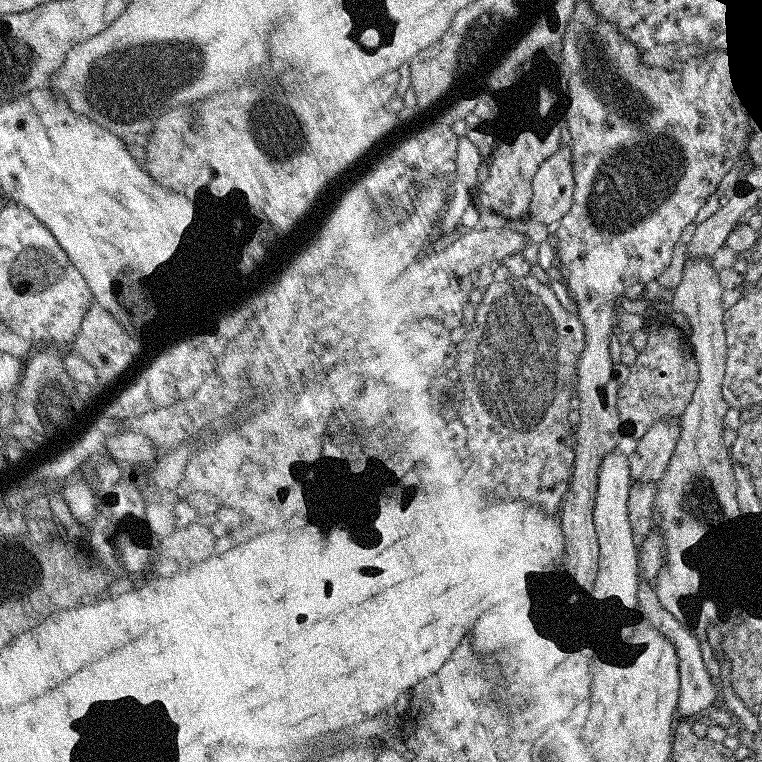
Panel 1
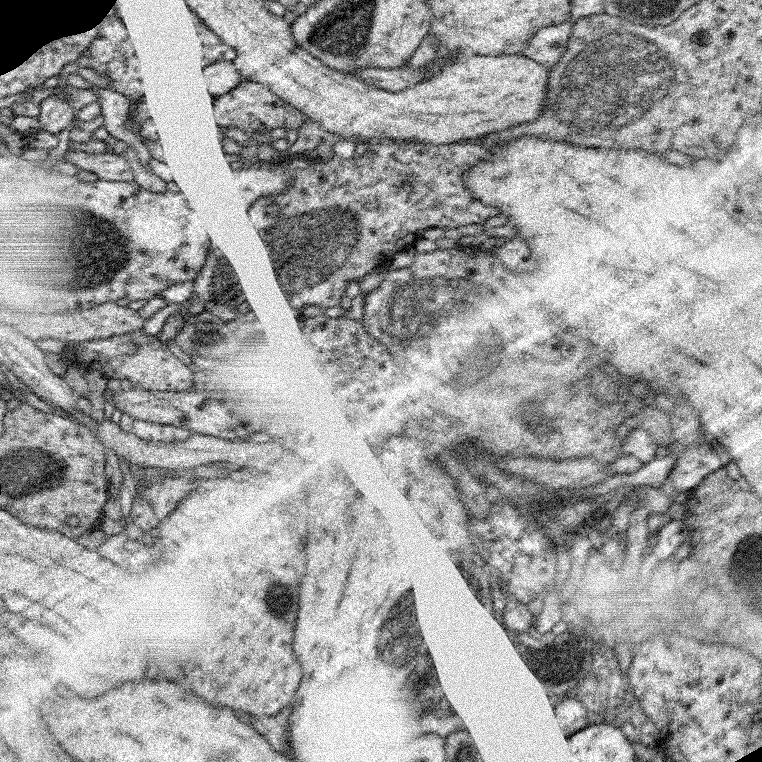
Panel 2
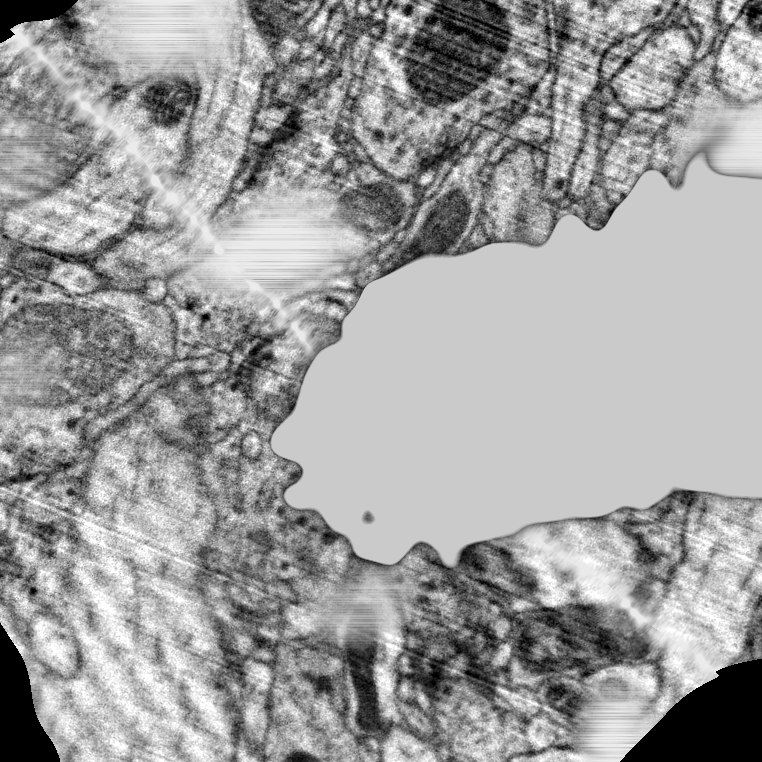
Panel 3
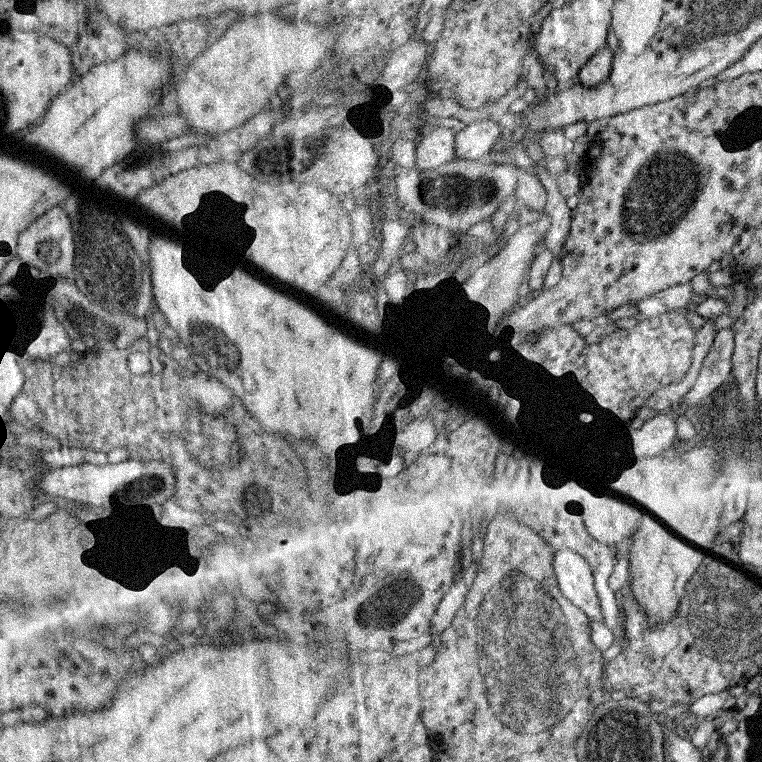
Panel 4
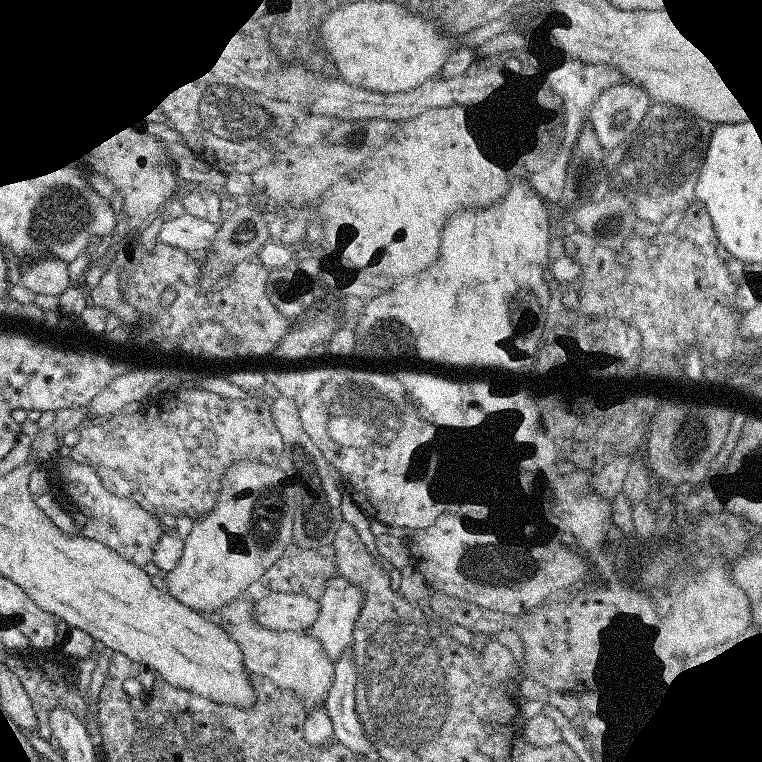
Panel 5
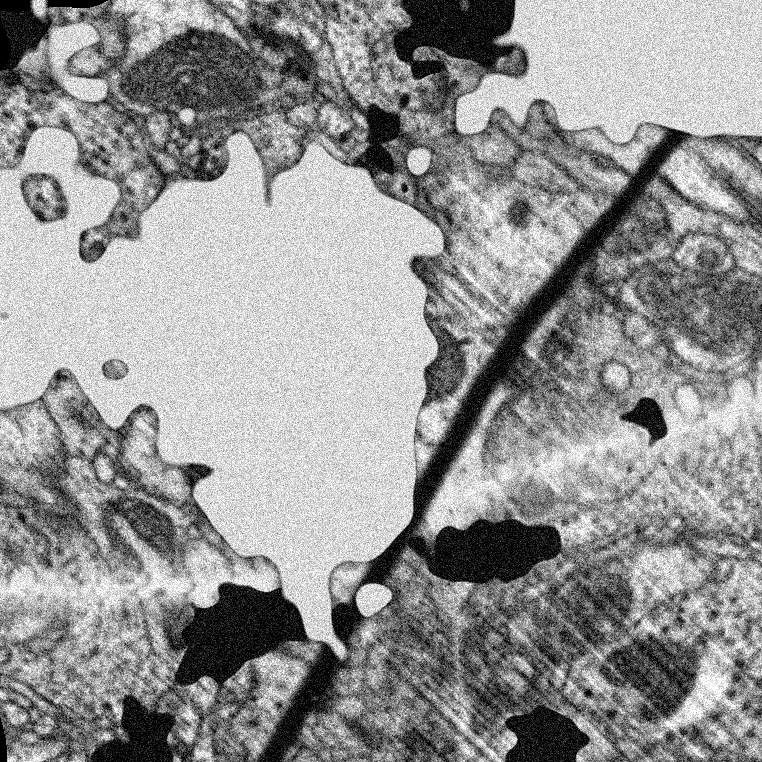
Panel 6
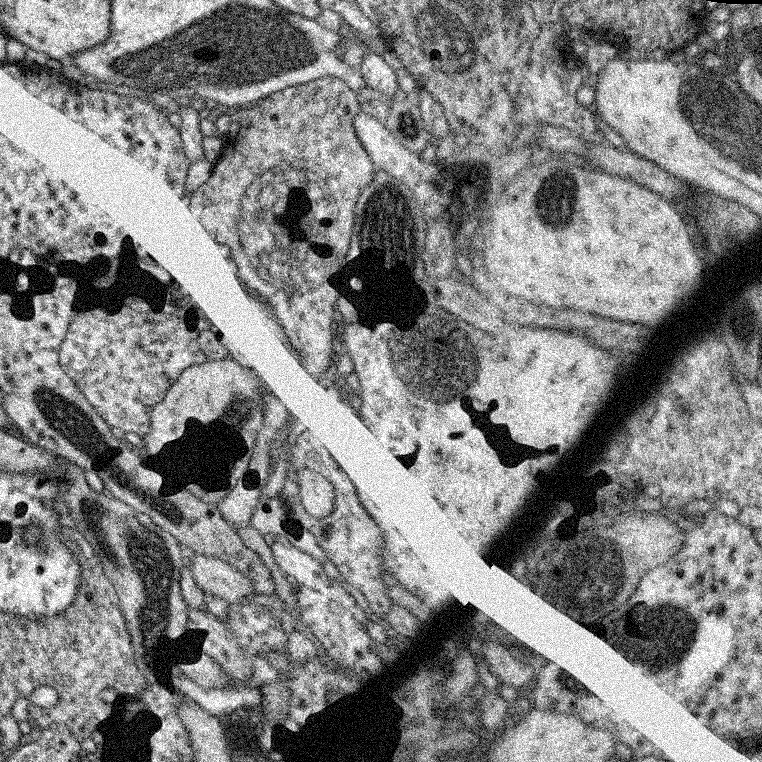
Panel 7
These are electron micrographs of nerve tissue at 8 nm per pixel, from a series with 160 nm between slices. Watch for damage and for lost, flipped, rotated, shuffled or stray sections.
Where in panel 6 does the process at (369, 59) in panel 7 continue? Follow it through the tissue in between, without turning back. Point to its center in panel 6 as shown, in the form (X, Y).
(333, 120)

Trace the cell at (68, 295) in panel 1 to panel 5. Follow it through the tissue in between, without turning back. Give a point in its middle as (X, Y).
(620, 110)

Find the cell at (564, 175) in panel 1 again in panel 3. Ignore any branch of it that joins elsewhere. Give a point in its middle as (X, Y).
(442, 222)

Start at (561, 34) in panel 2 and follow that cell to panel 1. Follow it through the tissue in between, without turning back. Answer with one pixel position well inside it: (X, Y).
(573, 678)

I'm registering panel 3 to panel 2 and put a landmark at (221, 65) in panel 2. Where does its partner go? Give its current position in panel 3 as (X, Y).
(271, 34)

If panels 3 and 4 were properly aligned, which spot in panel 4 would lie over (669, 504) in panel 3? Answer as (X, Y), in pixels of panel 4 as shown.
(148, 175)

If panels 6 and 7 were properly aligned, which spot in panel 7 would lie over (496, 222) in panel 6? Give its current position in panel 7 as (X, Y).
(521, 204)

